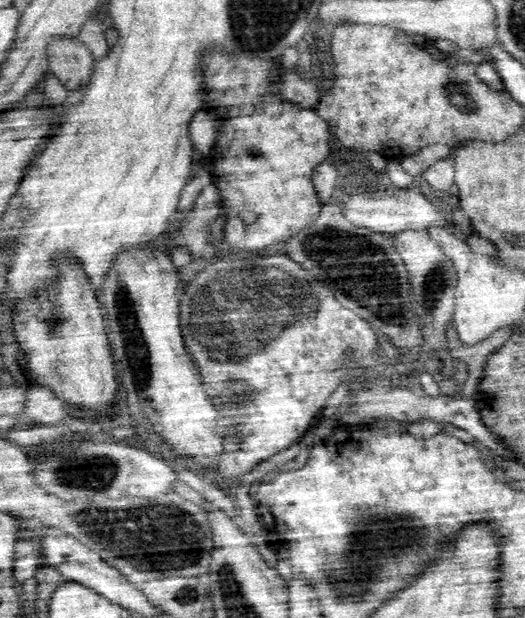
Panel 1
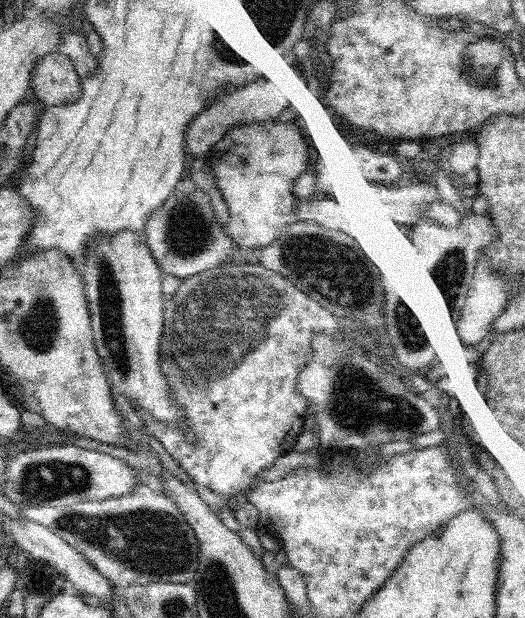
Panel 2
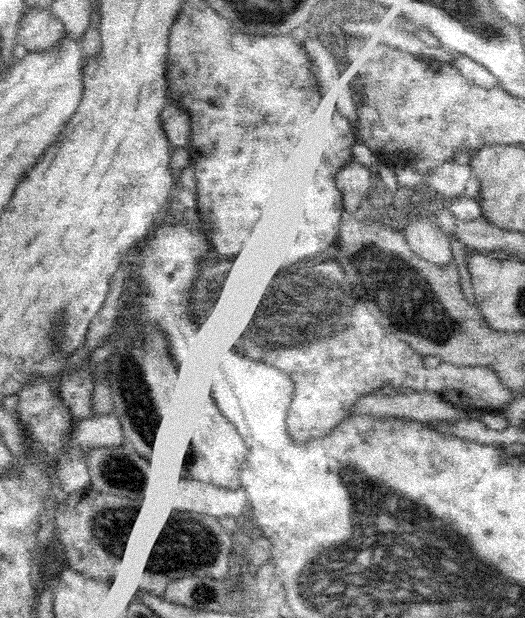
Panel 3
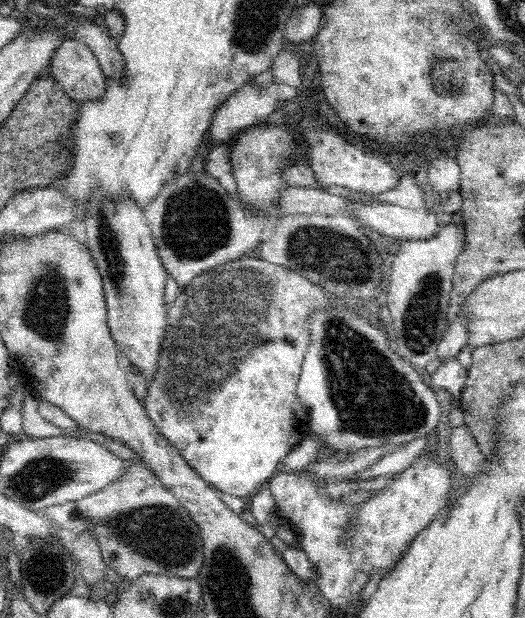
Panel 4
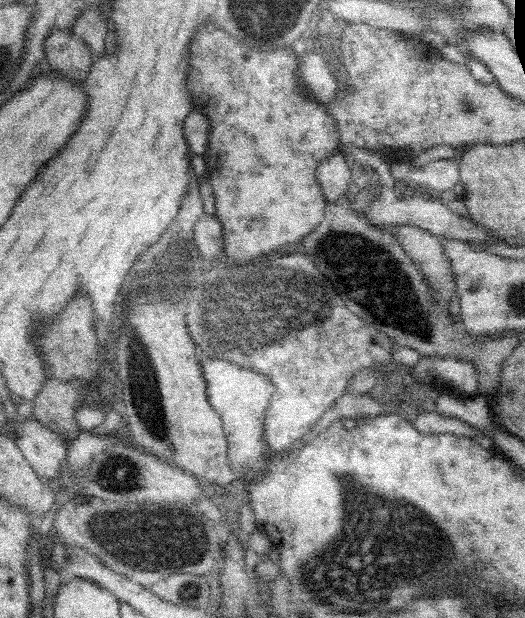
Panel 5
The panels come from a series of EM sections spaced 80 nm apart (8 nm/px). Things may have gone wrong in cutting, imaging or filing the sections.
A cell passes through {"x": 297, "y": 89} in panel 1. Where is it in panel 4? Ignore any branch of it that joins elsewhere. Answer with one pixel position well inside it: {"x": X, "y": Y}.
{"x": 253, "y": 104}

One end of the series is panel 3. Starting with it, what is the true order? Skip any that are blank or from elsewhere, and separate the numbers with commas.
3, 5, 1, 2, 4

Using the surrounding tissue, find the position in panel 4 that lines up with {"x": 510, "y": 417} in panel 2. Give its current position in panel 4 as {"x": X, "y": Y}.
{"x": 503, "y": 422}

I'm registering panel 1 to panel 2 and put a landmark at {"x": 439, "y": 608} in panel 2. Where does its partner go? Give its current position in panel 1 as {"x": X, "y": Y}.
{"x": 455, "y": 597}

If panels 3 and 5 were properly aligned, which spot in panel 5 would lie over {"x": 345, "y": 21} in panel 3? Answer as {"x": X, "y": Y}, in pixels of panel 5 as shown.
{"x": 347, "y": 22}

